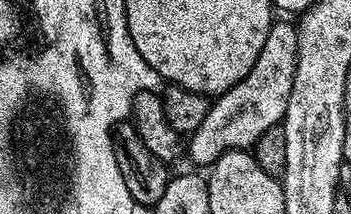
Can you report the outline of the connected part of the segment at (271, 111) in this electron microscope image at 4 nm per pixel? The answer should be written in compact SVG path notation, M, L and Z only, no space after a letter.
M286 19L275 20L268 31L268 39L264 39L264 47L260 50L260 55L256 58L256 63L252 63L252 71L248 71L248 75L244 75L244 79L240 79L240 83L236 83L236 87L232 87L227 93L219 93L216 100L211 104L208 115L204 115L204 123L200 123L200 127L196 132L189 134L188 141L190 141L190 157L198 165L209 167L215 165L220 157L233 149L249 150L259 139L260 135L264 135L264 131L268 131L274 125L281 125L282 118L286 115L286 108L288 107L288 95L292 91L292 79L296 75L296 59L298 58L298 31L293 24L282 21Z

